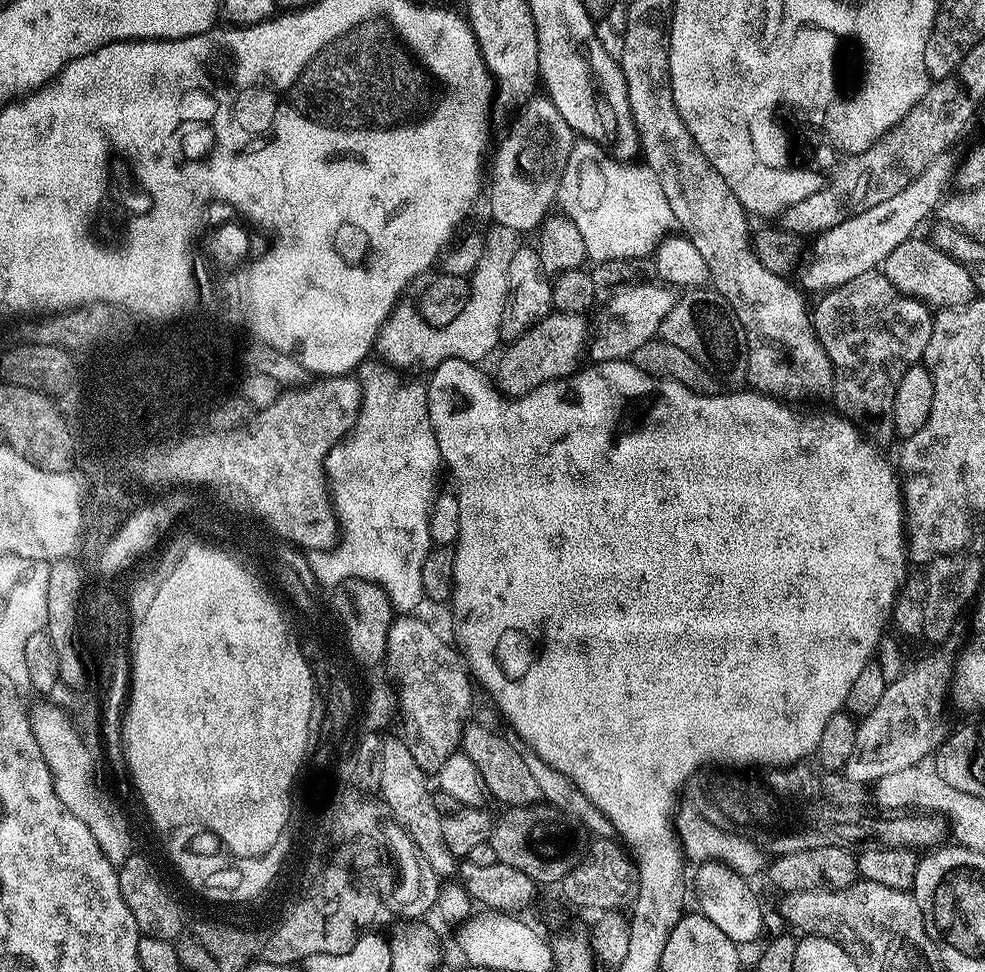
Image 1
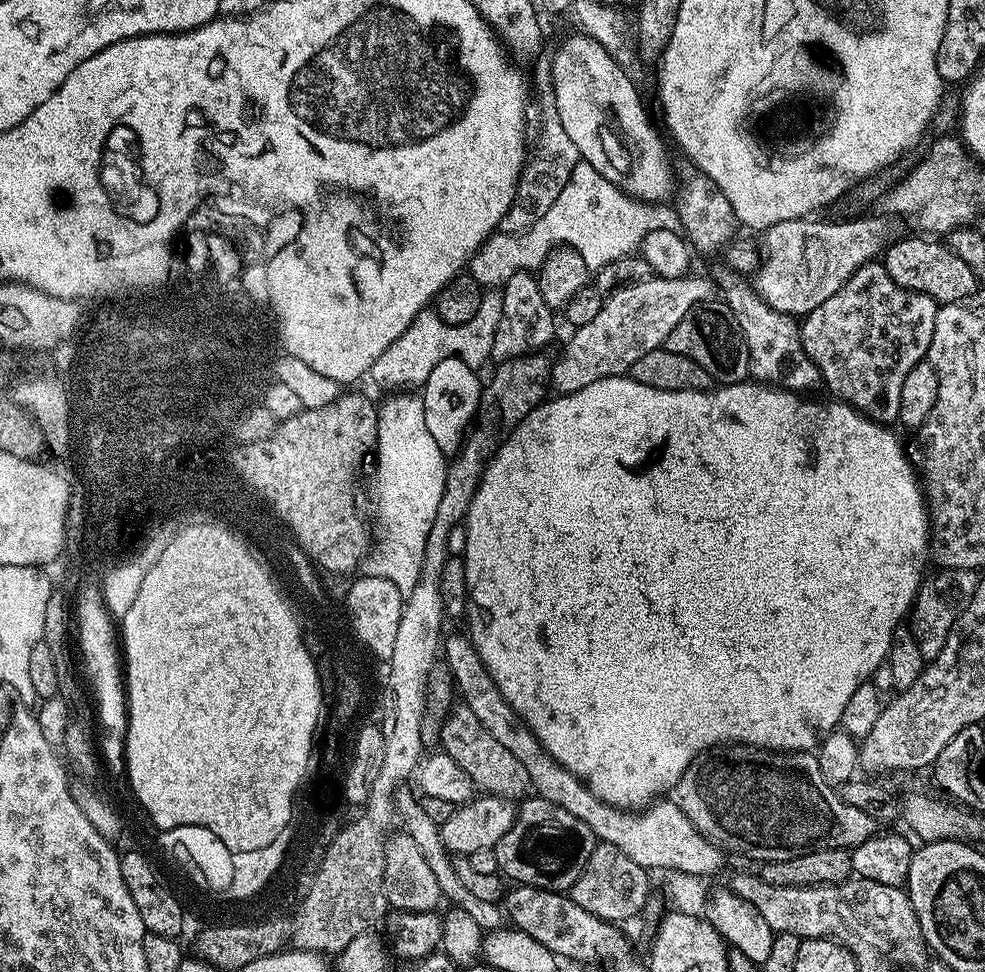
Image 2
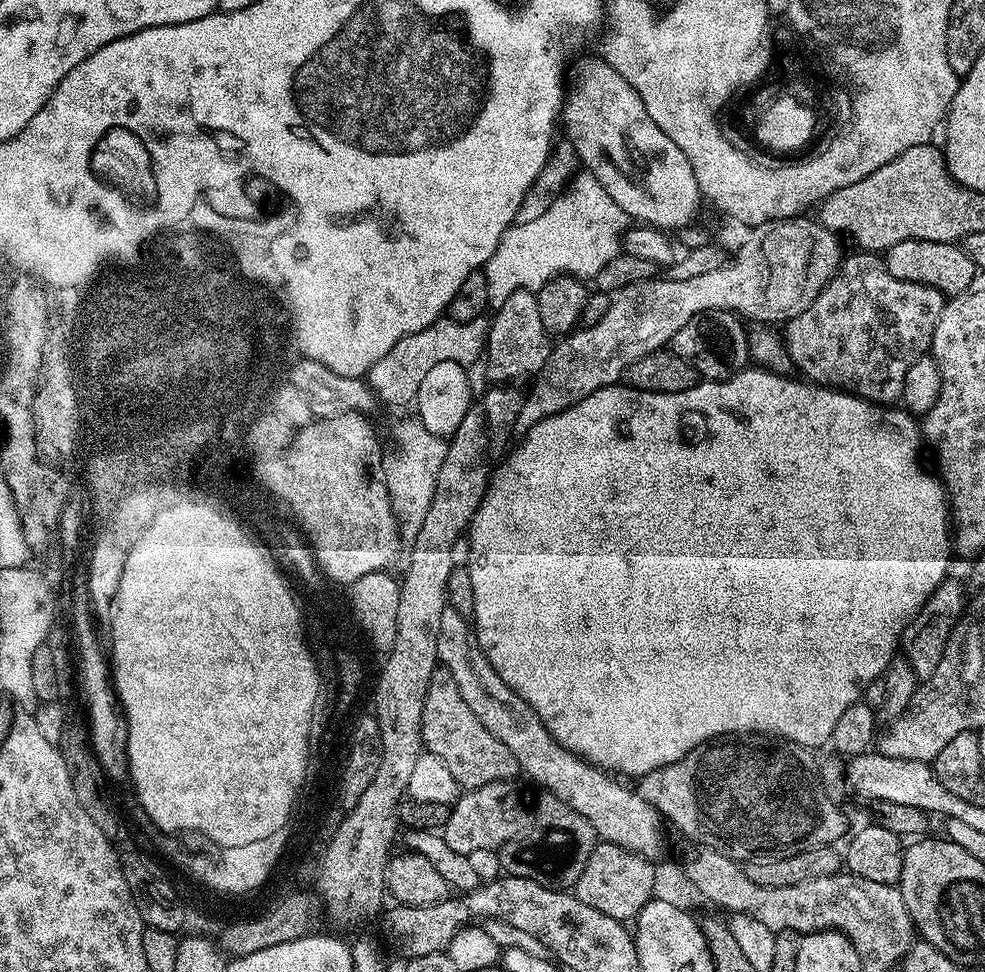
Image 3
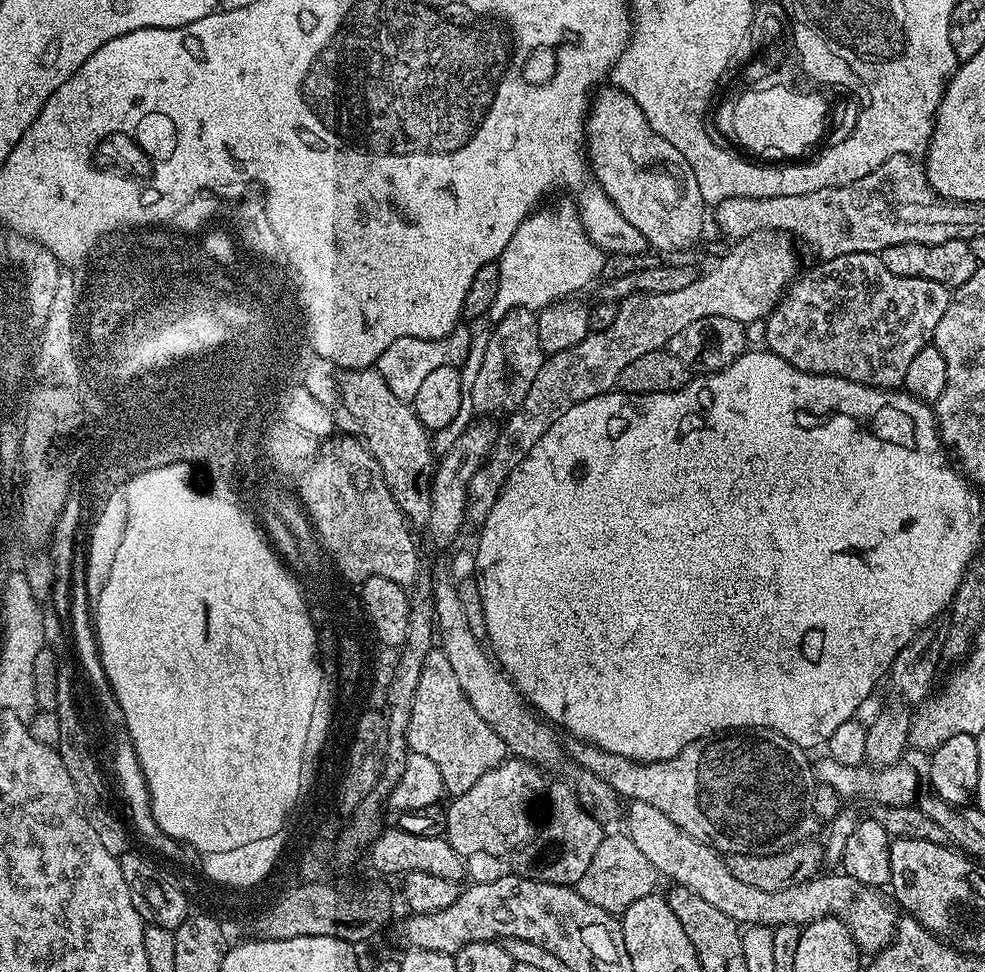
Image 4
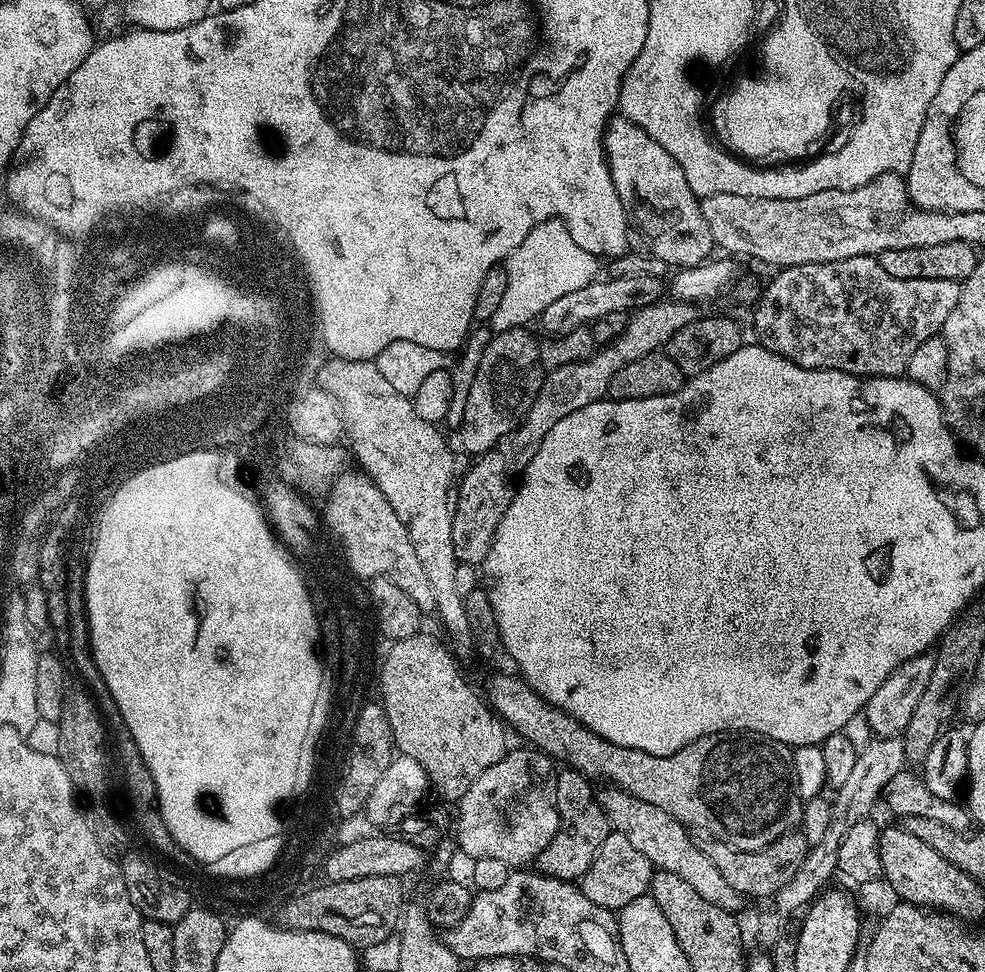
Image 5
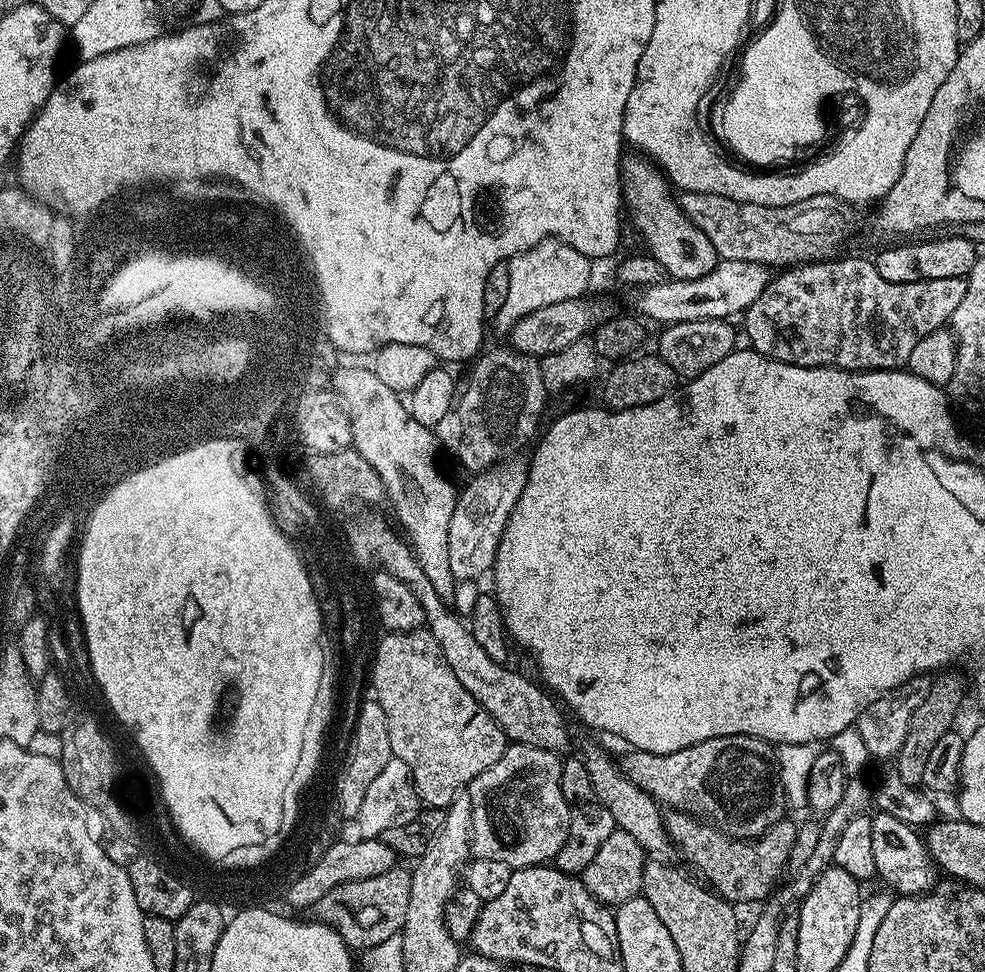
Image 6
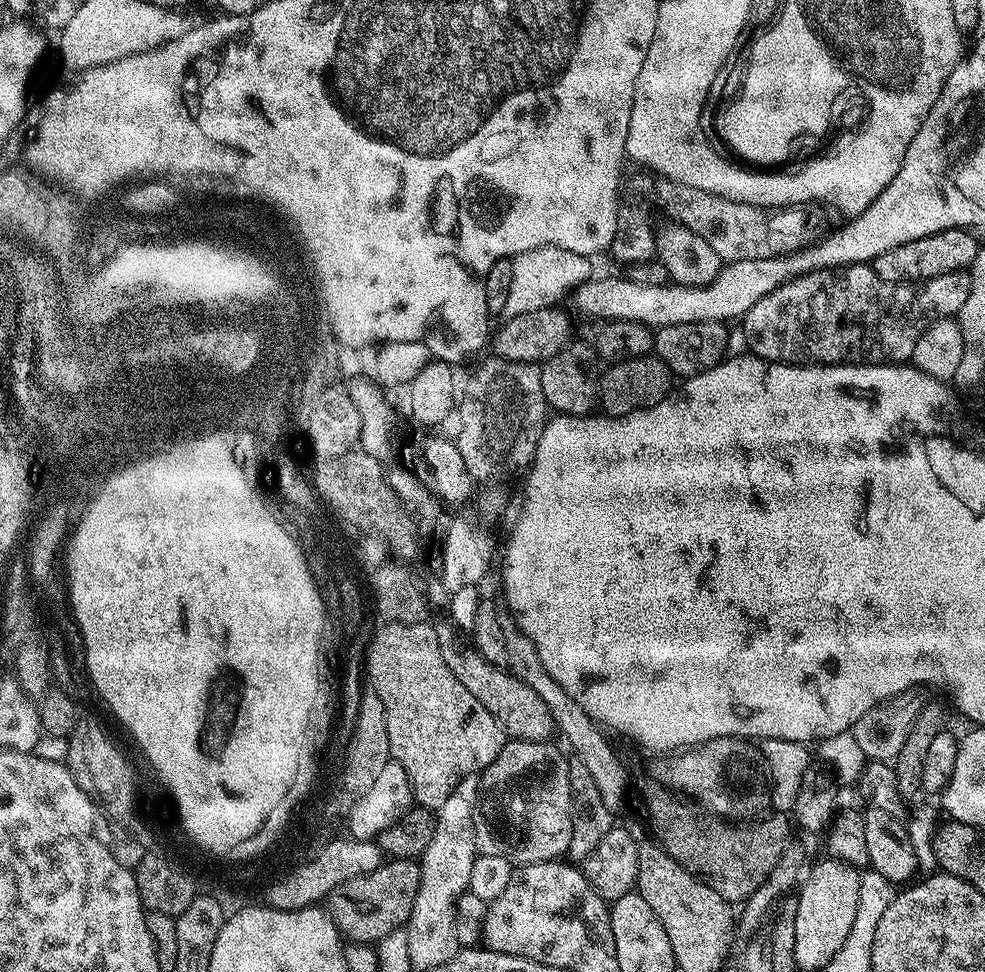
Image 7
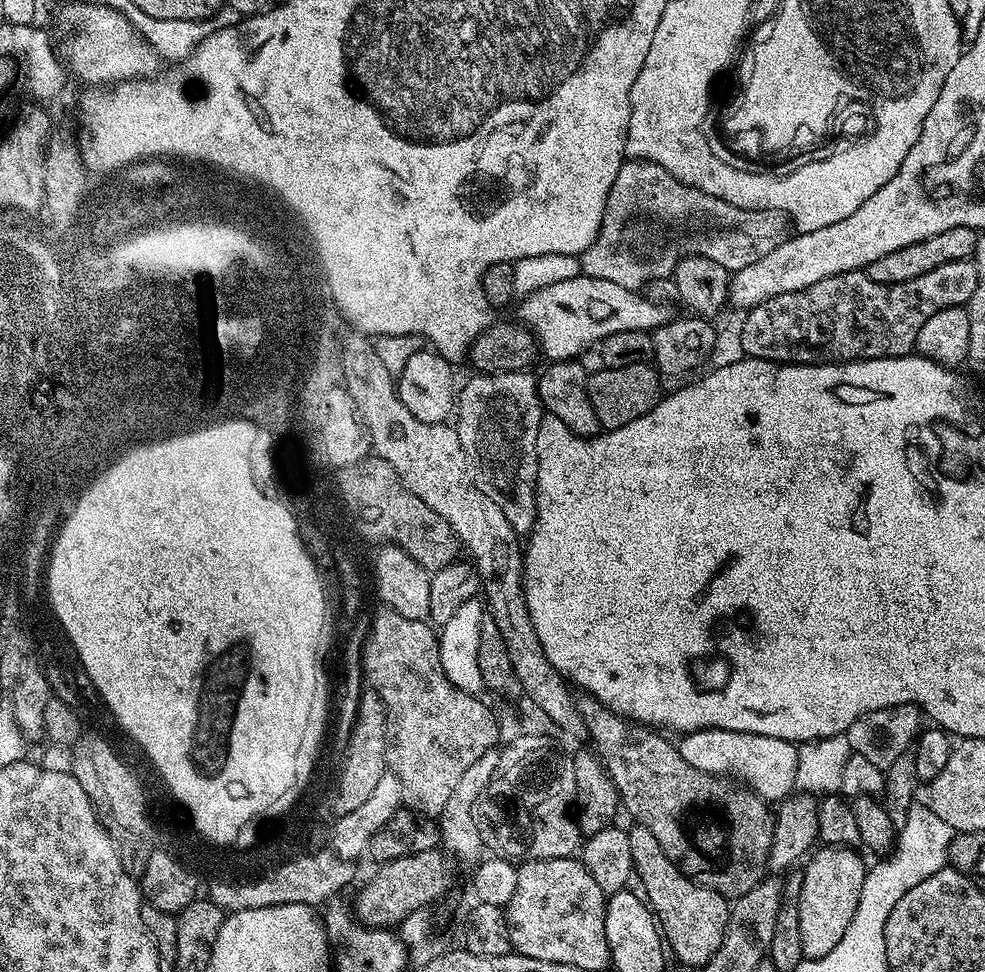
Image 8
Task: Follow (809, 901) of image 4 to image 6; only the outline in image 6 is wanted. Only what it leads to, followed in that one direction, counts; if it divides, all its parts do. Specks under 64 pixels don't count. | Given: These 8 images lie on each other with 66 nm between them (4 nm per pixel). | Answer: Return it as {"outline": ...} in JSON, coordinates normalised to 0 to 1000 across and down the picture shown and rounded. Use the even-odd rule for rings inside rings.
{"outline":[[[597,765],[591,775],[595,792],[599,796],[599,805],[603,809],[603,817],[607,817],[607,825],[617,829],[626,852],[636,854],[654,871],[655,878],[674,879],[680,872],[678,857],[674,855],[674,845],[668,838],[668,828],[660,817],[656,817],[644,805],[640,805],[629,793],[626,783],[620,782],[605,765]]]}

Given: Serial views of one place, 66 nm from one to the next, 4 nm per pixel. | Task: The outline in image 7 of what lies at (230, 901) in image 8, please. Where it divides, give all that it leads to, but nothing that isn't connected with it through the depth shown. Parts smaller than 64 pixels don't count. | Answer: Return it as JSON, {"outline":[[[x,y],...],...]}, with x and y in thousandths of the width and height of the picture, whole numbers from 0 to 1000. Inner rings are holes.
{"outline":[[[342,862],[331,871],[332,876],[321,888],[313,889],[313,892],[306,893],[298,901],[288,905],[276,915],[277,934],[282,936],[303,936],[312,932],[321,932],[326,924],[327,928],[332,927],[335,919],[339,917],[337,909],[341,913],[347,912],[347,907],[355,907],[355,903],[375,901],[379,895],[388,888],[388,878],[377,864],[358,864],[356,862]]]}

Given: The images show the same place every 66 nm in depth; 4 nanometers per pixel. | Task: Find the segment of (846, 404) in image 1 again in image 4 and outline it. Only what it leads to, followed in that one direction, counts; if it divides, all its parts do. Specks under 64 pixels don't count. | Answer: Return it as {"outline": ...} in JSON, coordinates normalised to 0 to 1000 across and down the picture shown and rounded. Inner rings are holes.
{"outline":[[[887,259],[855,261],[849,263],[846,267],[838,267],[829,271],[829,273],[829,276],[822,277],[817,284],[815,281],[801,295],[792,312],[784,318],[783,323],[775,330],[776,350],[780,353],[777,354],[779,361],[790,364],[795,370],[802,372],[802,377],[806,377],[815,383],[825,383],[836,387],[854,387],[863,393],[871,393],[884,399],[913,400],[920,389],[920,381],[924,377],[924,371],[932,365],[932,360],[936,360],[940,355],[947,353],[950,336],[952,331],[956,331],[956,323],[960,323],[964,311],[969,308],[968,301],[956,290],[944,290],[944,286],[912,286],[912,282],[904,282],[904,278],[899,278],[899,274],[895,274],[892,262]]]}

